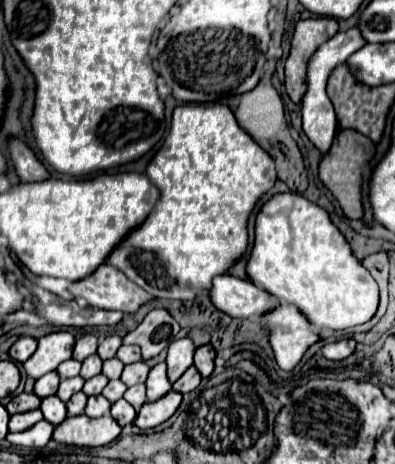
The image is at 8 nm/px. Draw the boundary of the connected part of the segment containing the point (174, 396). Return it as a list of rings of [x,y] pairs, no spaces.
[[[169,391],[165,397],[161,397],[159,401],[153,401],[153,403],[145,403],[141,407],[141,411],[137,413],[137,419],[135,419],[135,425],[139,429],[151,429],[151,427],[157,427],[161,425],[163,421],[167,421],[175,409],[179,407],[181,403],[181,393],[177,391]]]

